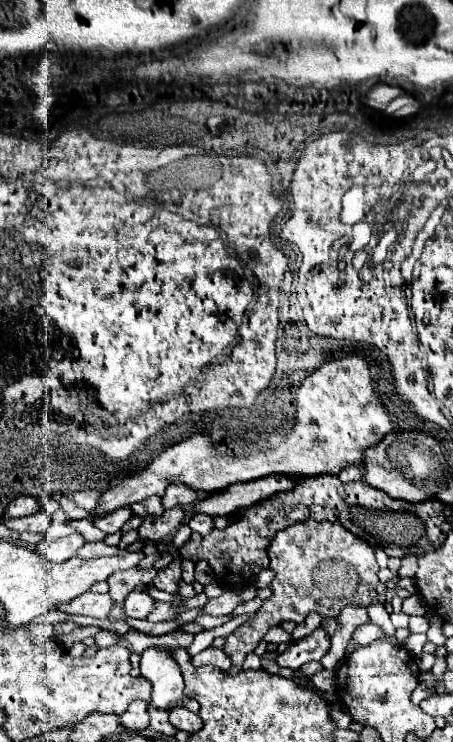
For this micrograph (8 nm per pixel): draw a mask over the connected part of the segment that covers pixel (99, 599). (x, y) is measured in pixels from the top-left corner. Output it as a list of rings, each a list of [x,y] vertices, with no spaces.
[[[84,592],[82,596],[60,604],[60,610],[68,614],[82,614],[82,616],[92,616],[92,618],[108,618],[108,612],[112,608],[110,596],[108,594],[96,594],[96,592]]]

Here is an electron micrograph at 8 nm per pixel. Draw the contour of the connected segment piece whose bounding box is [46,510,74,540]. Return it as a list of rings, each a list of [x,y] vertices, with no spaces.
[[[60,510],[60,512],[56,512],[54,516],[52,516],[52,524],[50,524],[50,528],[48,528],[48,538],[62,538],[62,536],[68,536],[68,534],[72,534],[74,530],[70,528],[70,526],[66,526],[66,516],[64,516],[64,512]]]

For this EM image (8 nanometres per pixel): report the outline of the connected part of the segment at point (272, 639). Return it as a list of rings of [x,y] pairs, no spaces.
[[[272,626],[268,630],[268,636],[264,636],[264,640],[270,644],[286,644],[292,640],[292,636],[288,632],[284,632],[280,626]]]

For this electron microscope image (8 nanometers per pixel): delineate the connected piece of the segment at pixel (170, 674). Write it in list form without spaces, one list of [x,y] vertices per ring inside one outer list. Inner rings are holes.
[[[148,648],[142,652],[140,672],[148,678],[154,686],[150,706],[166,710],[172,702],[182,698],[184,694],[184,680],[178,664],[170,656],[168,648]]]

